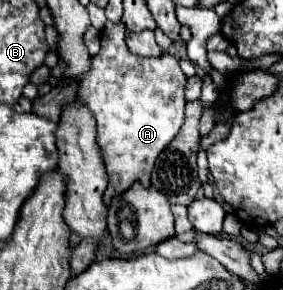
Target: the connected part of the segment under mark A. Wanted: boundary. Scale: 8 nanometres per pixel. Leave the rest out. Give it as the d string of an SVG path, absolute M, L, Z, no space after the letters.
M106 22L102 34L100 34L102 48L92 58L90 72L80 80L80 102L90 108L90 112L96 118L96 142L102 150L102 158L108 170L108 186L114 194L128 190L134 182L142 182L144 186L150 186L150 174L156 164L158 154L174 140L176 132L180 130L184 122L184 86L186 76L178 64L178 60L170 54L164 54L160 58L138 58L130 52L126 44L126 26L122 22Z

